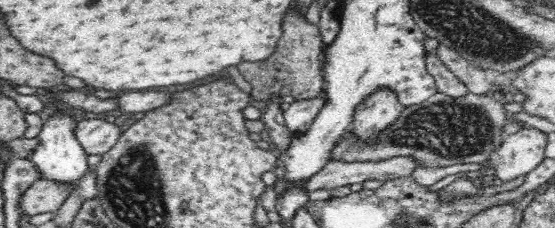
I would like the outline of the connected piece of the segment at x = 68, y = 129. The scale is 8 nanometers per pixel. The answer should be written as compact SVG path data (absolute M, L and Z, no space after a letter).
M48 108L47 112L49 113L49 118L44 121L42 129L37 136L39 142L33 149L30 160L34 162L40 178L52 182L70 184L73 190L90 167L88 162L86 162L89 155L82 149L82 144L80 144L76 134L74 134L77 122L70 115L66 115L64 110Z

